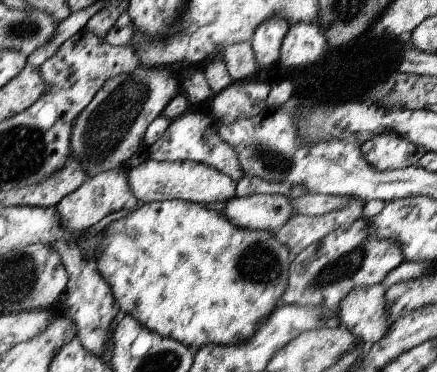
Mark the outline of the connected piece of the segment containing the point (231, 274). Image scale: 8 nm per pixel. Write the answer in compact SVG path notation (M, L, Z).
M163 200L162 202L149 202L148 204L142 204L142 207L138 206L132 209L130 214L126 214L124 218L120 218L108 224L102 234L102 242L100 242L100 254L96 258L94 265L97 268L97 272L102 274L102 278L106 280L112 294L114 294L114 300L116 305L120 308L121 315L130 314L142 327L145 327L148 331L156 332L160 336L176 340L185 344L197 348L202 346L208 346L208 344L216 344L216 346L236 346L236 344L242 344L246 340L250 340L258 328L262 328L264 320L268 320L272 316L272 312L278 307L278 300L280 296L284 294L286 286L288 286L288 279L290 276L290 261L288 248L284 244L280 244L273 233L267 230L248 230L248 228L238 228L234 224L230 224L226 220L224 214L220 214L220 211L208 210L204 208L200 203L190 202L187 200Z

